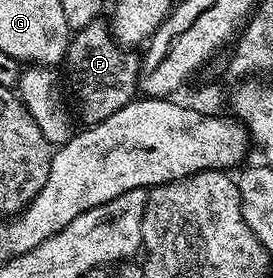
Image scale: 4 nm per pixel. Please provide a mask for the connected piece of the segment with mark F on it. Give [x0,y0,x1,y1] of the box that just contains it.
[66,21,140,126]

